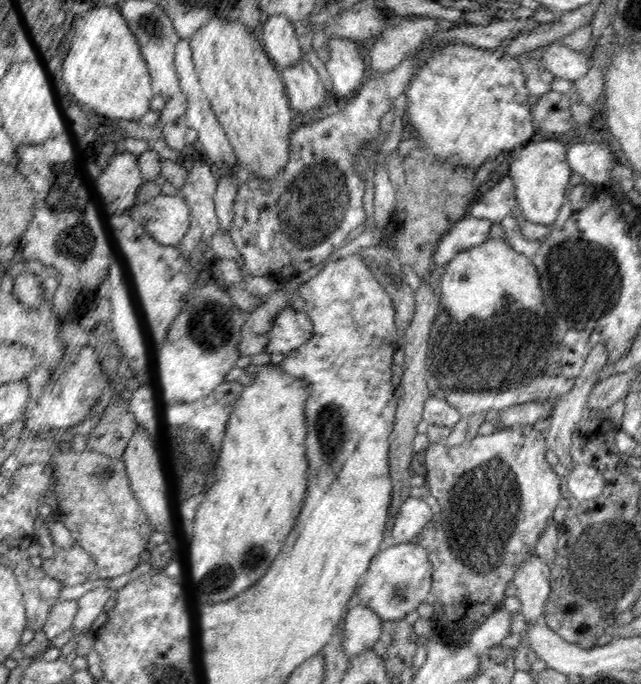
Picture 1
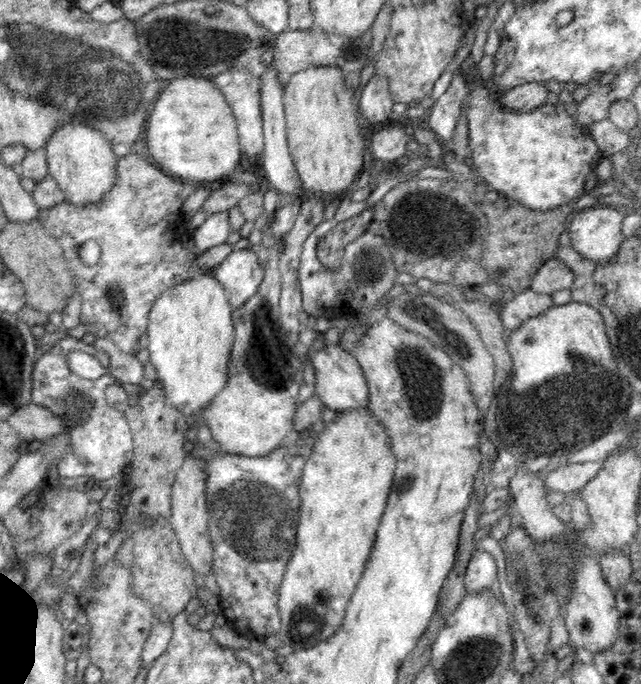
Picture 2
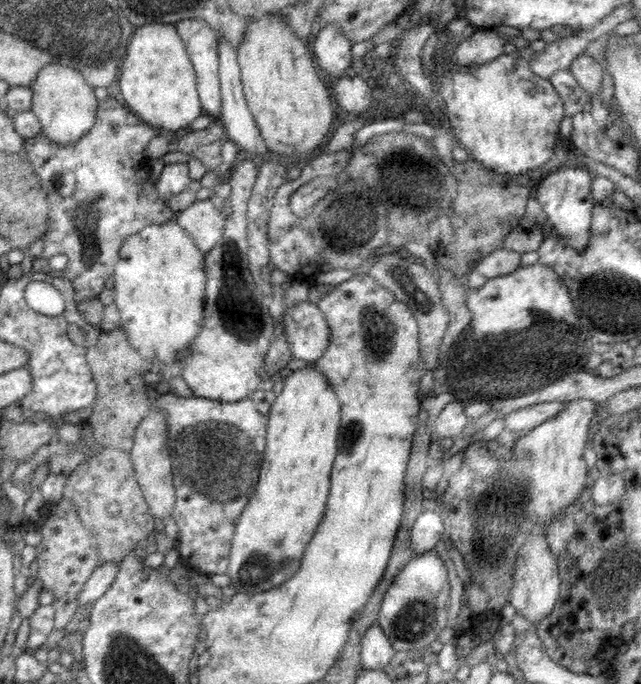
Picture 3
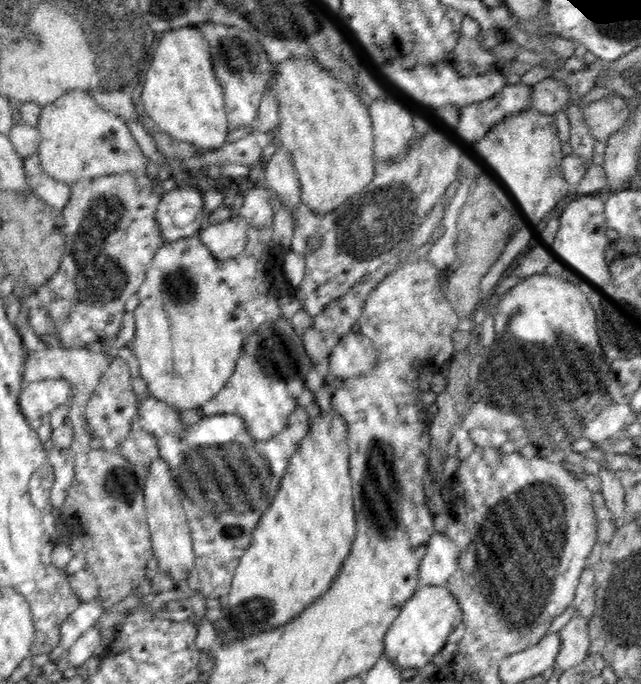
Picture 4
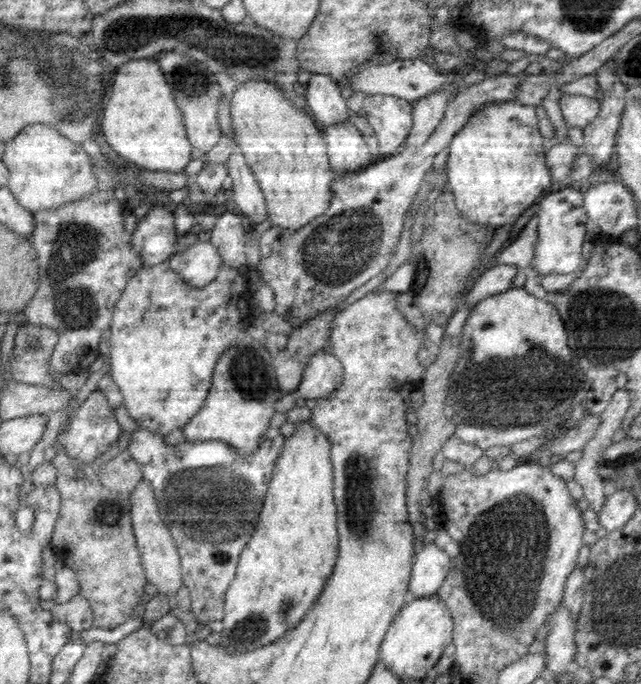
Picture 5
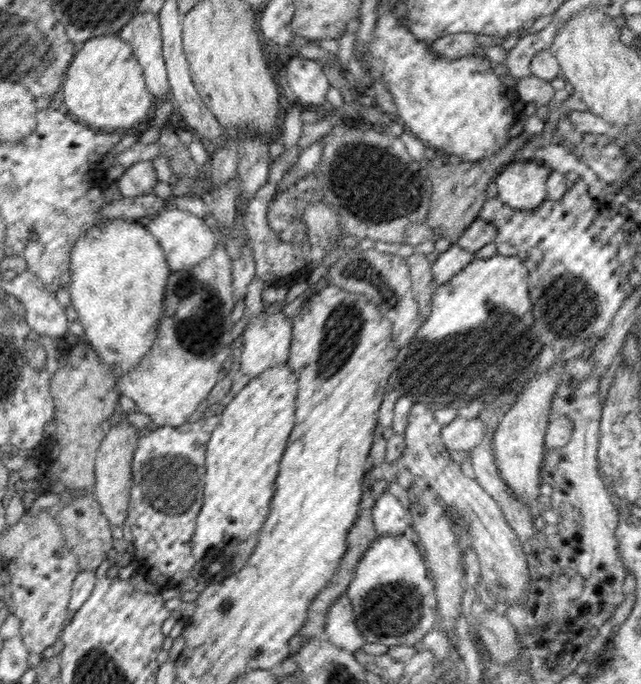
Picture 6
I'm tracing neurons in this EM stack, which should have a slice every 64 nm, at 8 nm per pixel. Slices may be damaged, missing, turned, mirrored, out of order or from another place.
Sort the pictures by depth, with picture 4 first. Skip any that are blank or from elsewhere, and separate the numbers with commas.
4, 5, 1, 3, 2, 6

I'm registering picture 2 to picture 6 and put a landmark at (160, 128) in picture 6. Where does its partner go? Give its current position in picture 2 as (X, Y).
(244, 177)

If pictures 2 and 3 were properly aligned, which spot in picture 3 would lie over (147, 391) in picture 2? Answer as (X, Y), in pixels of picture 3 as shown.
(110, 331)

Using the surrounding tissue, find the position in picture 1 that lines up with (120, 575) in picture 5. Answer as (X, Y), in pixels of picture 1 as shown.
(118, 530)

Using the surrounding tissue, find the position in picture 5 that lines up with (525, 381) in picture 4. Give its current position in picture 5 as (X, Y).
(501, 394)

